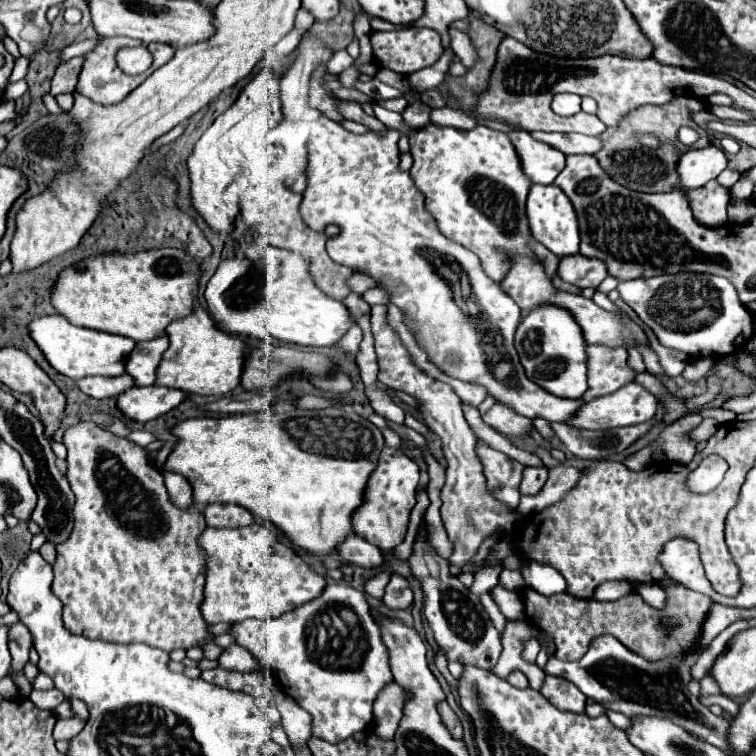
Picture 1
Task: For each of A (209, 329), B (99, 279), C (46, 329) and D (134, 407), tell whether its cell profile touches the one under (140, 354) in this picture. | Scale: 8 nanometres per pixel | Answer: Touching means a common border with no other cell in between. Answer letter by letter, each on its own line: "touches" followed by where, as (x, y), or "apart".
A: touches (161, 357)
B: touches (150, 339)
C: touches (126, 358)
D: touches (144, 386)

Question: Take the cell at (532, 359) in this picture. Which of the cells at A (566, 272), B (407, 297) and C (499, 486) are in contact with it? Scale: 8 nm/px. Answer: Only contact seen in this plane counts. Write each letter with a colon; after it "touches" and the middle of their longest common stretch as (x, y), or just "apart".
A: apart
B: touches (529, 378)
C: apart

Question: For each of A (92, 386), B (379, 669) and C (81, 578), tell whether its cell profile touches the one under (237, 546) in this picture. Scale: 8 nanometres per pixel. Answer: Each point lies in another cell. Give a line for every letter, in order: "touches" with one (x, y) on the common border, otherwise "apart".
A: apart
B: touches (283, 613)
C: touches (205, 576)

